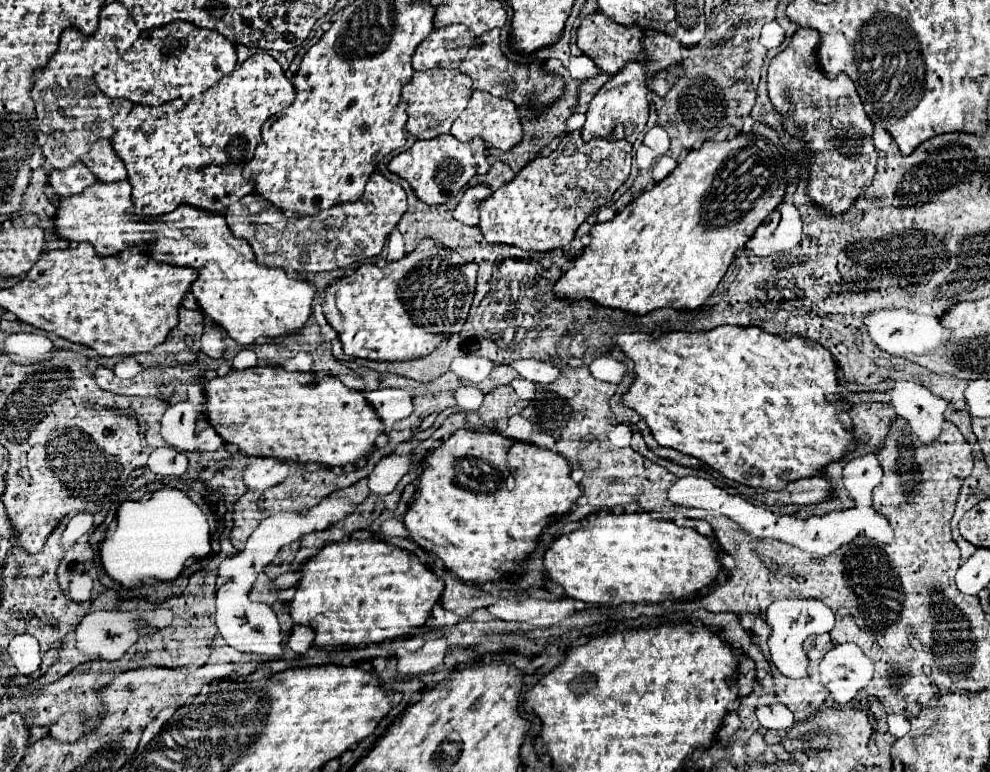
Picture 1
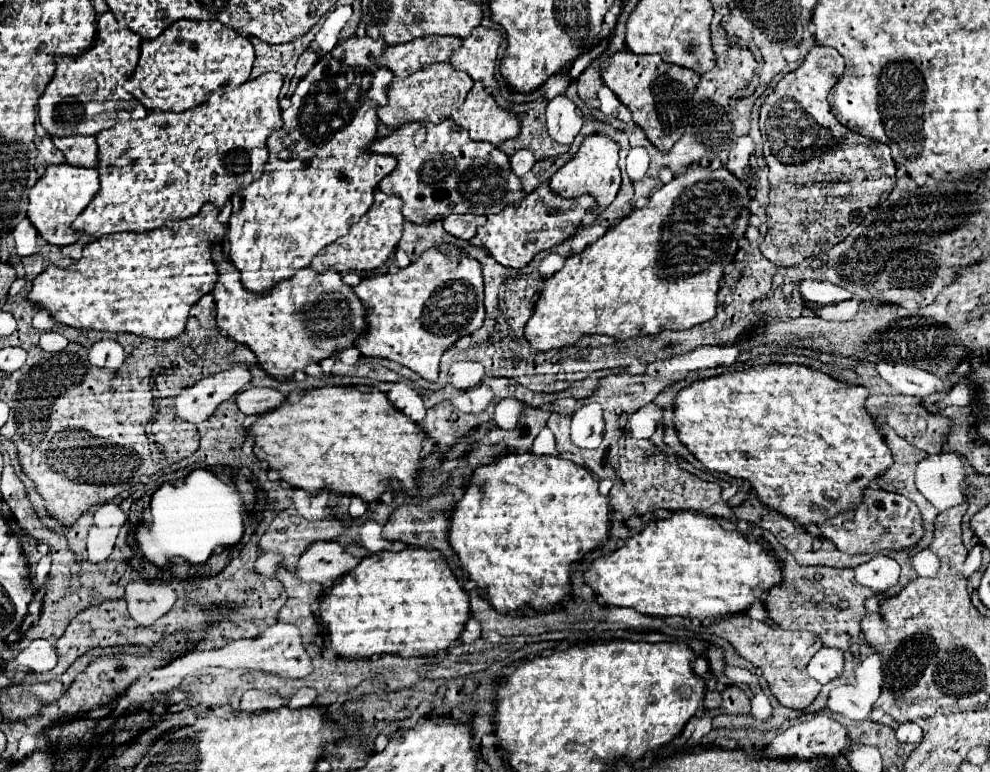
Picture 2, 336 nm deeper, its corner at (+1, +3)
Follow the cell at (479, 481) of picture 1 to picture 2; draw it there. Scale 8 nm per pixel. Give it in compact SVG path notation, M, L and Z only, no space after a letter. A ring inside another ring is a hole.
M508 453L498 455L490 465L474 469L470 485L466 485L450 517L448 539L462 569L486 591L498 613L510 613L524 605L548 611L570 595L570 565L606 541L608 521L608 497L600 495L598 481L586 467L556 455Z

